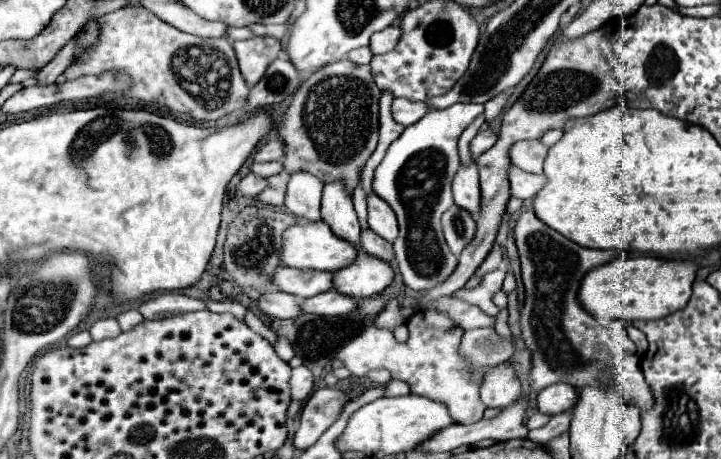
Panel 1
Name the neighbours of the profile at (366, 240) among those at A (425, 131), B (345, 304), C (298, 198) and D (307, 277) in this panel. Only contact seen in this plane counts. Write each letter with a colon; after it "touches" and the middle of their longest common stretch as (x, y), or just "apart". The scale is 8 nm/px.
A: touches (394, 252)
B: apart
C: apart
D: apart

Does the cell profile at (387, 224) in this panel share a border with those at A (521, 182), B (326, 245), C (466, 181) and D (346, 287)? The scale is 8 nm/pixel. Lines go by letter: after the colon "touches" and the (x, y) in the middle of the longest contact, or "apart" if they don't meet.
A: apart
B: apart
C: apart
D: apart

